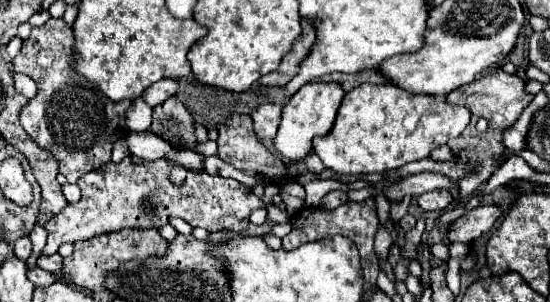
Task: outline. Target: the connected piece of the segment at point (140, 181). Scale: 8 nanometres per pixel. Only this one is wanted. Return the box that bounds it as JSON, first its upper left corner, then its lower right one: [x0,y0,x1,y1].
[42,155,280,255]

